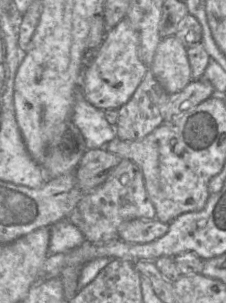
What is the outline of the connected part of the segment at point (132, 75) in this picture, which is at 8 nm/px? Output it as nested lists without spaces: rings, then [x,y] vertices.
[[[124,18],[113,29],[107,31],[95,57],[92,58],[84,75],[84,97],[98,109],[119,109],[132,97],[148,70],[140,59],[138,33]]]

